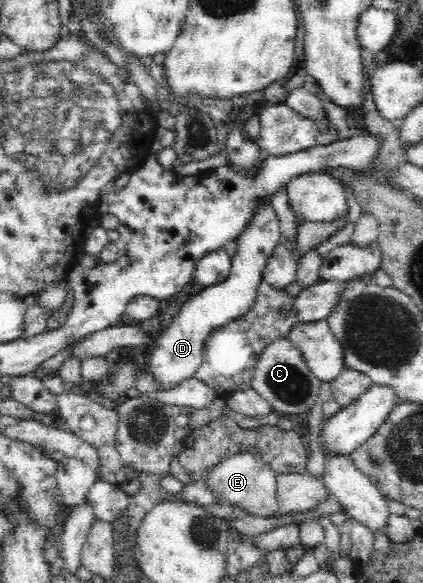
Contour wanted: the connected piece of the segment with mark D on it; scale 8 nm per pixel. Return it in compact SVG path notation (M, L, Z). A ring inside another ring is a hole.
M270 203L264 204L257 210L256 217L249 222L248 229L236 240L237 251L231 258L231 271L228 278L192 296L156 339L147 373L154 375L155 379L163 384L164 389L174 388L180 380L195 376L203 360L203 346L208 336L216 328L225 326L250 311L263 278L266 258L282 239L278 228L278 217L274 209Z

